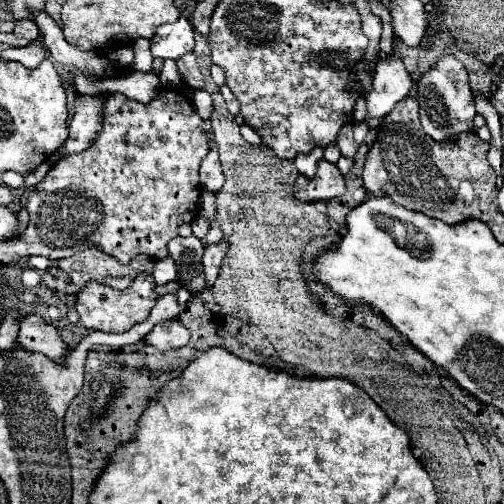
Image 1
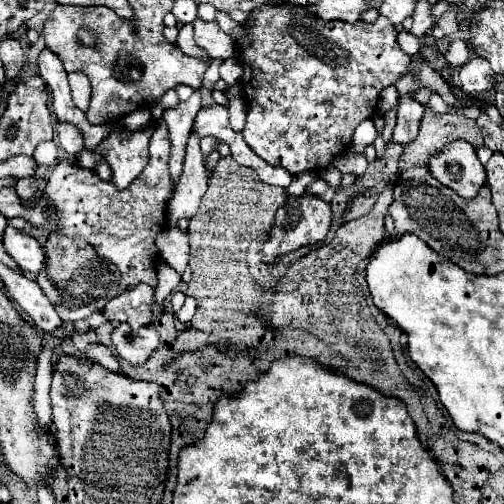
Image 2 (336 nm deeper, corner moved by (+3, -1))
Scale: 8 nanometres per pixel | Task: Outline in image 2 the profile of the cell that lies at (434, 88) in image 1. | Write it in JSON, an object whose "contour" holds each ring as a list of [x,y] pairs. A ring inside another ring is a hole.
{"contour":[[[463,138],[449,142],[441,154],[429,158],[429,170],[441,184],[463,198],[477,196],[479,188],[485,184],[485,168],[477,158],[475,148]]]}

